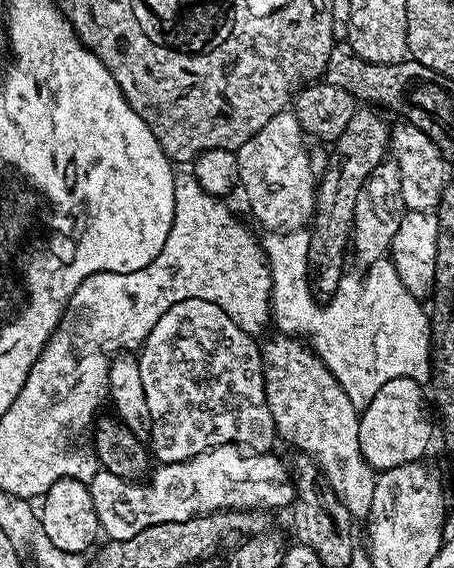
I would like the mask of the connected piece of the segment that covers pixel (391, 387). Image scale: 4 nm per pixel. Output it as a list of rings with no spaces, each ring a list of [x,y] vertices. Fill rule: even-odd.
[[[398,377],[382,384],[374,400],[363,407],[359,424],[359,448],[363,458],[374,470],[389,470],[425,457],[432,440],[432,420],[424,390],[423,383],[410,377]]]

